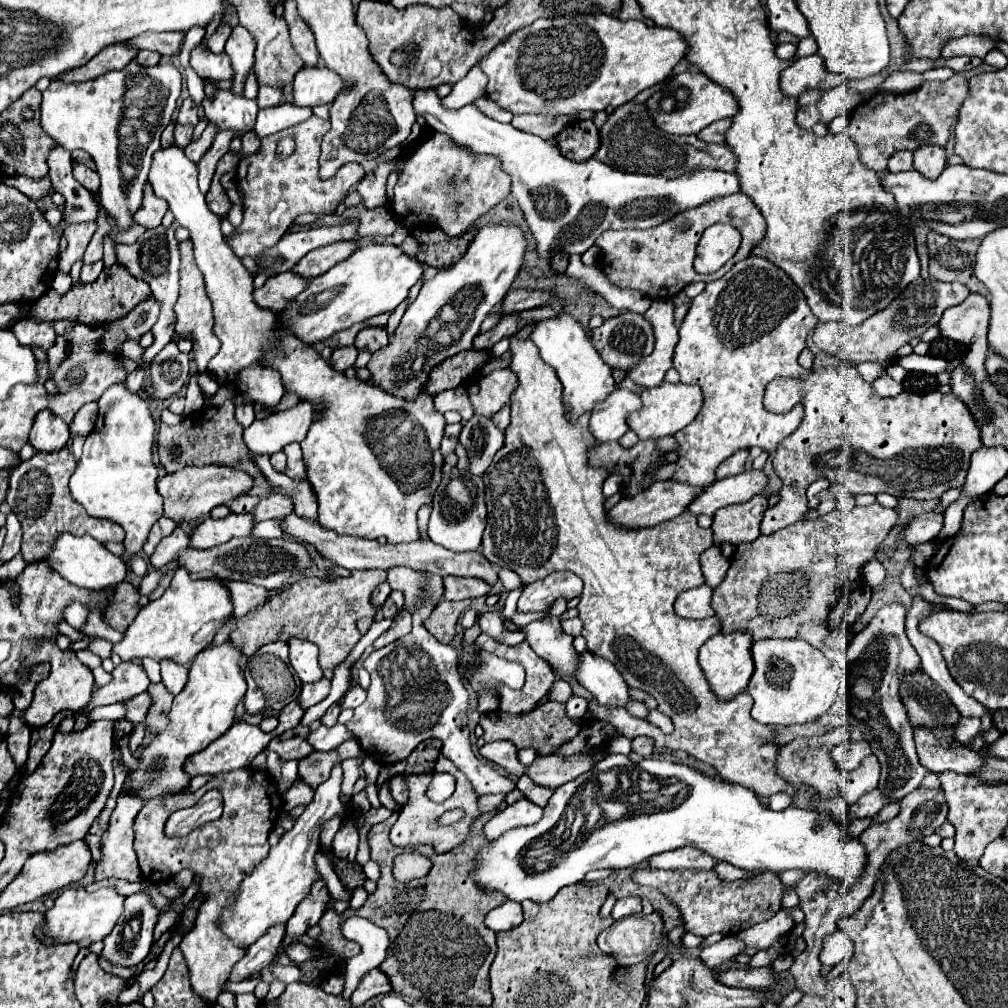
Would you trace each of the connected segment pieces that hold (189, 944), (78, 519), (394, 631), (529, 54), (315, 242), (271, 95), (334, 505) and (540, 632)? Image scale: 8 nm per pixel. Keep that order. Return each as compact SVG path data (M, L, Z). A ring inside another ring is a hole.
M246 766L212 776L212 780L208 780L200 790L192 794L174 794L168 798L148 800L136 818L134 850L138 854L144 880L150 880L152 884L160 884L164 880L170 880L170 876L176 876L178 872L188 868L194 872L194 880L198 882L196 898L202 896L204 902L198 908L194 928L182 938L180 950L190 968L190 982L194 994L204 1002L208 1002L210 1006L216 1004L216 998L222 992L222 986L228 982L234 964L246 952L244 946L236 946L230 938L224 936L224 932L220 930L220 916L224 908L230 906L238 896L240 882L248 874L252 874L256 864L260 864L268 856L270 850L268 834L274 828L276 820L280 818L280 810L282 810L282 796L278 794L274 778L270 778L262 770L252 770L250 766ZM210 788L220 788L224 796L224 814L214 822L214 826L220 830L218 844L212 848L202 848L198 844L200 830L194 830L184 838L164 836L164 824L168 816L180 808L190 808L192 804L196 804L196 798L202 798L204 790Z
M62 448L58 452L38 452L30 460L22 460L10 472L6 502L22 524L24 536L22 536L20 554L26 564L46 560L46 556L52 552L52 546L64 532L70 532L74 536L90 534L102 544L124 540L124 530L120 526L108 520L96 520L88 516L84 506L72 500L68 492L68 480L74 470L76 470L76 462L72 458L72 452L68 448Z
M404 608L398 610L398 614L392 620L392 626L374 640L374 648L382 648L382 646L386 646L386 644L406 636L410 632L410 628L412 628L412 616L410 616L410 612L404 610Z
M568 16L552 20L536 20L532 26L518 30L514 38L496 46L488 58L480 60L488 76L486 96L512 114L576 114L578 110L604 110L606 106L622 106L638 96L638 92L664 82L672 68L686 58L688 44L672 28L648 26L642 20L618 20L614 16Z
M344 224L336 228L314 228L314 230L304 230L304 232L290 232L286 234L278 246L268 250L262 256L264 268L272 268L276 272L286 272L296 266L296 262L306 256L310 250L316 250L320 246L338 242L338 240L348 240L356 238L356 224Z
M270 86L260 88L256 102L262 108L266 108L266 106L278 106L280 102L284 102L284 92L280 88L270 88Z
M178 146L160 148L154 154L152 168L148 174L148 184L152 186L158 198L164 198L174 214L174 220L190 230L194 242L194 256L196 264L204 276L206 294L214 304L216 326L214 332L222 342L220 352L210 360L210 374L216 378L218 384L232 384L236 382L238 374L254 362L260 362L266 368L280 372L282 384L286 392L298 394L302 402L310 402L314 406L316 418L308 436L300 442L304 452L306 464L306 478L312 484L312 490L318 496L318 524L322 528L334 530L336 534L348 534L356 538L376 540L386 536L390 544L398 542L412 542L418 540L418 524L416 512L420 504L430 502L440 478L442 478L442 458L440 458L440 440L444 438L444 416L434 408L432 396L420 394L416 400L398 398L372 386L358 378L348 378L336 372L328 360L324 360L312 346L304 344L296 338L288 328L280 324L280 316L274 310L260 308L252 294L252 274L242 266L242 262L234 256L232 248L224 242L220 232L220 220L212 214L206 206L204 194L198 190L196 184L196 164L184 154Z
M546 616L522 628L532 650L544 658L550 668L562 676L576 680L576 670L580 664L580 654L574 650L574 638L560 628L560 620Z

